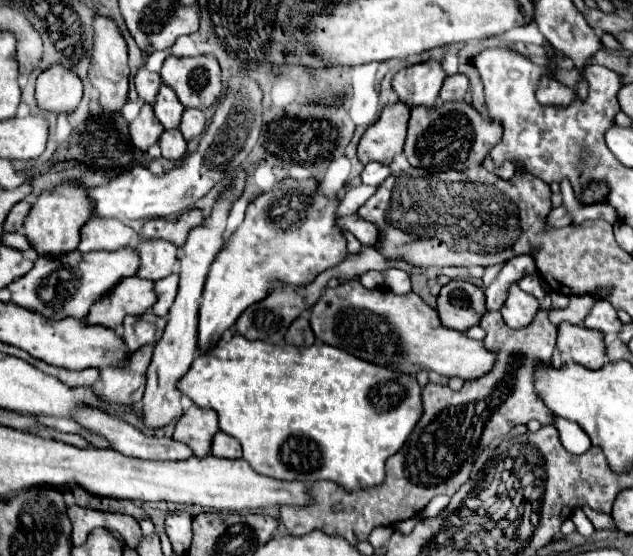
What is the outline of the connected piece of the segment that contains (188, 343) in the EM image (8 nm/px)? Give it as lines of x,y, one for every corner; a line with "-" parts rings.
240,172
230,188
222,194
222,198
216,202
212,216
200,226
194,228
182,248
180,254
180,288
178,288
178,296
170,308
168,314
168,324
164,330
162,340
156,344
154,354
152,354
152,362
148,368
148,384
146,384
146,392
142,398
144,404
144,422
146,426
152,428
160,428
166,426
168,422
176,420
178,416
182,416
182,406
180,406
180,390
178,390
178,378
182,378
182,374
186,374
186,370
190,368
190,364
194,362
194,358
198,356
198,346
196,346
196,332
198,332
198,306
200,306
200,296
202,296
202,288
208,276
208,270
216,258
216,254
222,248
222,232
226,228
226,218
228,212
234,204
234,200
238,200
238,196
242,194
244,188
244,172

